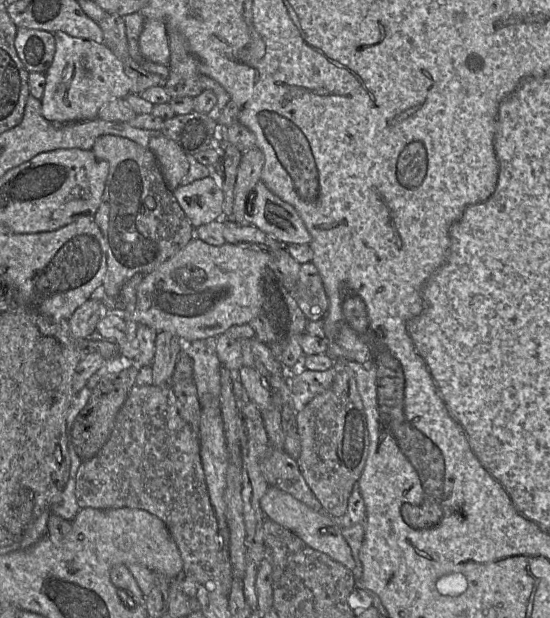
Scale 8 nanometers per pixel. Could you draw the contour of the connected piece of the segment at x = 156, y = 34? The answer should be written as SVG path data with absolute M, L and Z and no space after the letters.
M145 19L139 36L142 56L153 63L168 65L170 58L167 26L163 20Z

